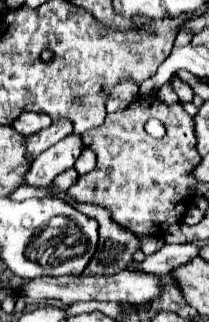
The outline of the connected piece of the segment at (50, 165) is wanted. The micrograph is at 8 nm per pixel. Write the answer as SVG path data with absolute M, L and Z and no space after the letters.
M71 134L61 142L53 144L49 150L45 150L41 156L33 160L29 172L23 178L23 186L33 186L33 188L49 186L57 174L75 166L83 149L84 145L79 134Z

